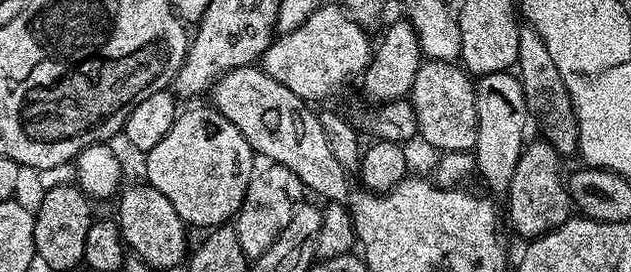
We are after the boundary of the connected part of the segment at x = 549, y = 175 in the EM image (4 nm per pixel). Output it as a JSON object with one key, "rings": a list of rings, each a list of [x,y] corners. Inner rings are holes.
{"rings":[[[543,141],[529,142],[520,154],[514,177],[508,186],[506,219],[507,222],[508,219],[512,222],[512,227],[518,234],[525,235],[525,240],[537,239],[540,235],[558,229],[558,225],[562,225],[567,219],[573,218],[572,195],[568,192],[565,176],[560,176],[560,163],[561,155]]]}

